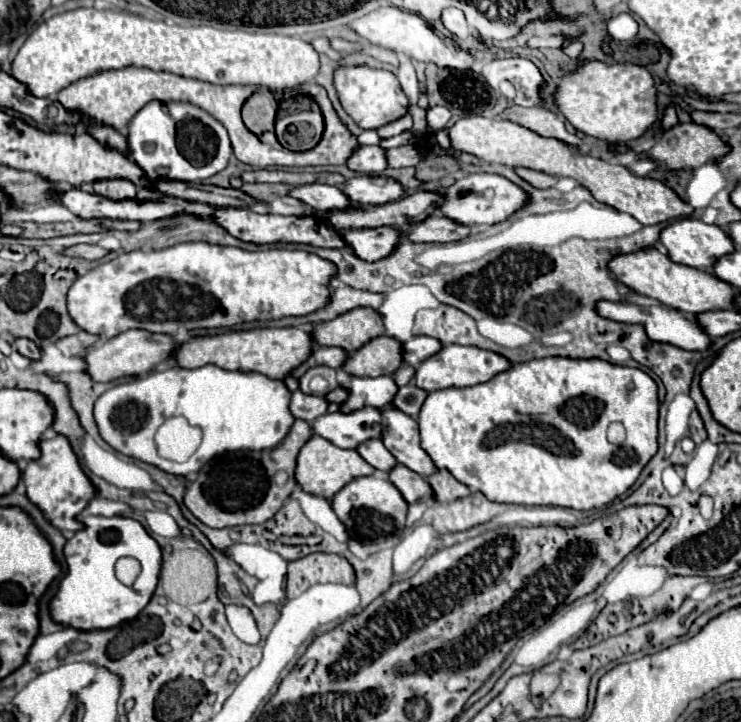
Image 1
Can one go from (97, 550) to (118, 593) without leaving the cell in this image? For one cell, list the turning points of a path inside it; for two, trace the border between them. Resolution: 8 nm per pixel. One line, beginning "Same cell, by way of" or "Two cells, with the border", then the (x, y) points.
Same cell, by way of (102, 575)

